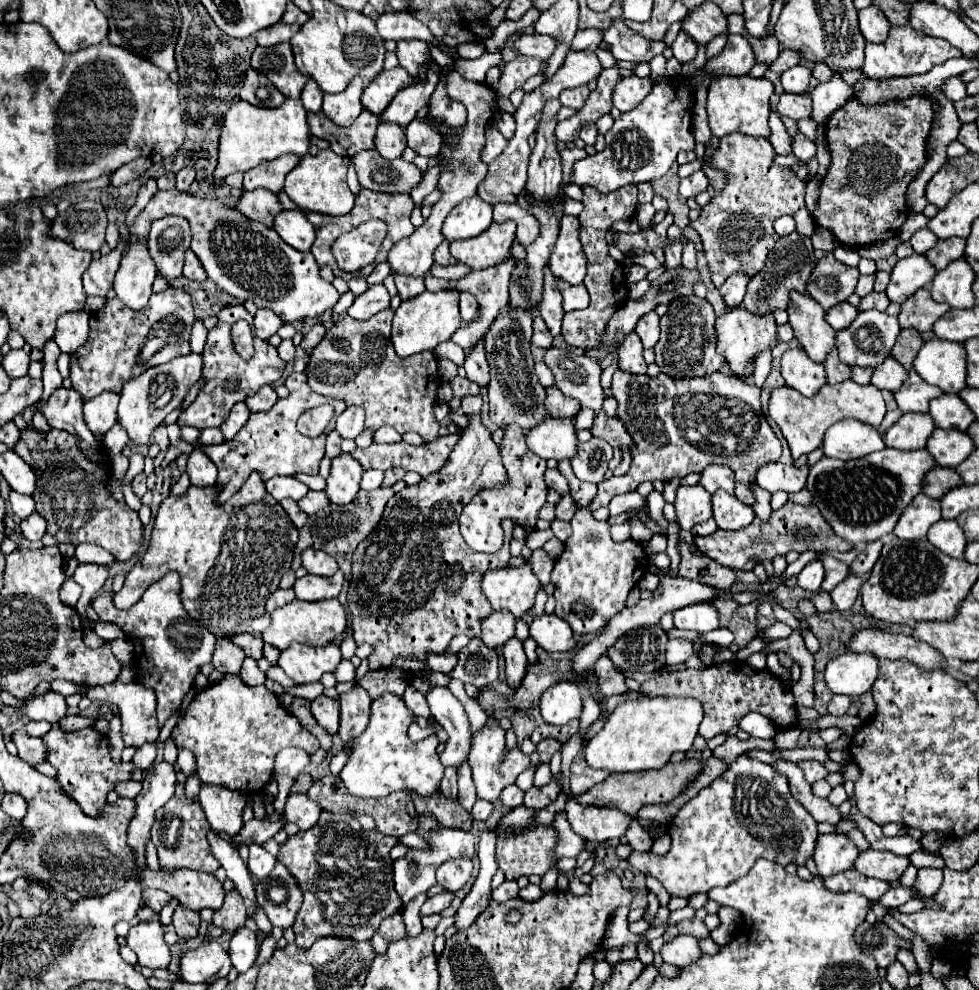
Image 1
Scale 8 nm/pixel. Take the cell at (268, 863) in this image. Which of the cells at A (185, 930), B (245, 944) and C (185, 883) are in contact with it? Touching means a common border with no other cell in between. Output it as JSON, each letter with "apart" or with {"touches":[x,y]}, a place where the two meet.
{"A":"apart","B":"apart","C":"apart"}

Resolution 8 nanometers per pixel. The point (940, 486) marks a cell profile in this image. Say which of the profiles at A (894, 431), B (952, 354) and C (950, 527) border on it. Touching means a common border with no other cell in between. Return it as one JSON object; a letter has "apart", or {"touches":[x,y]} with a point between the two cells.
{"A":"apart","B":"apart","C":"apart"}

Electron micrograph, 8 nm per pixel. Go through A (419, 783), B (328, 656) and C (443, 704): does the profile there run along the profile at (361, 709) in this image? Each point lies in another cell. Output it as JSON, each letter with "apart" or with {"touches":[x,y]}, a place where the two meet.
{"A":{"touches":[367,722]},"B":"apart","C":"apart"}

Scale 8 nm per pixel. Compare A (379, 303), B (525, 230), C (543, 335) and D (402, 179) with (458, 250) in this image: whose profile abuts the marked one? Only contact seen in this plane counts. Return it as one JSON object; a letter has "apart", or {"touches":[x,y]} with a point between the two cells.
{"A":"apart","B":{"touches":[512,220]},"C":"apart","D":"apart"}

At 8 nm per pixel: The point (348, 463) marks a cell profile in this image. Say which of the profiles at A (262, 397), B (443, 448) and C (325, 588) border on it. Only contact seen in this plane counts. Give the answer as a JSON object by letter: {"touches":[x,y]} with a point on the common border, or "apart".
{"A":"apart","B":{"touches":[357,461]},"C":"apart"}

